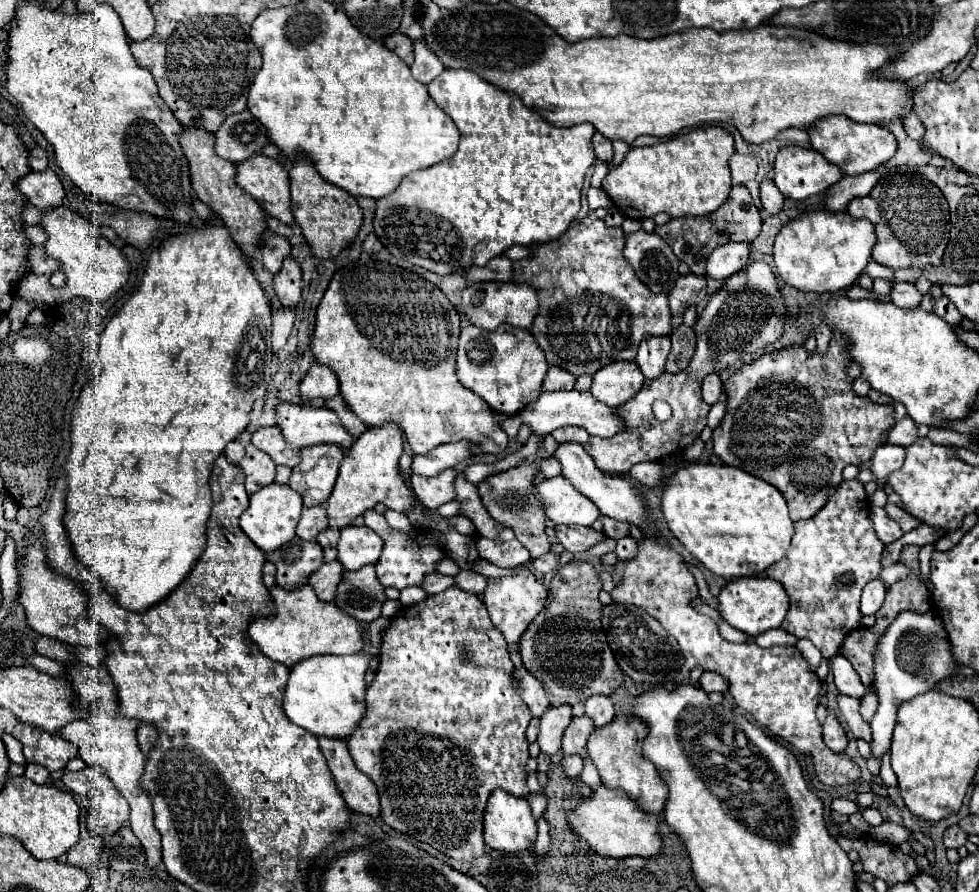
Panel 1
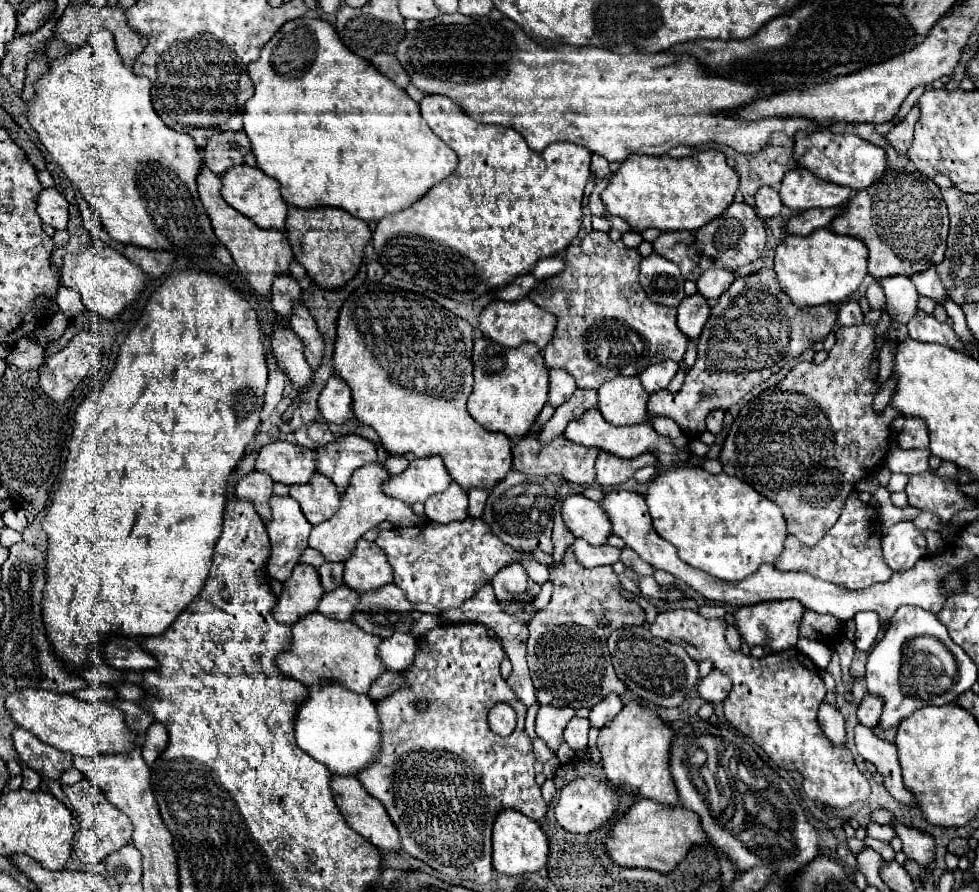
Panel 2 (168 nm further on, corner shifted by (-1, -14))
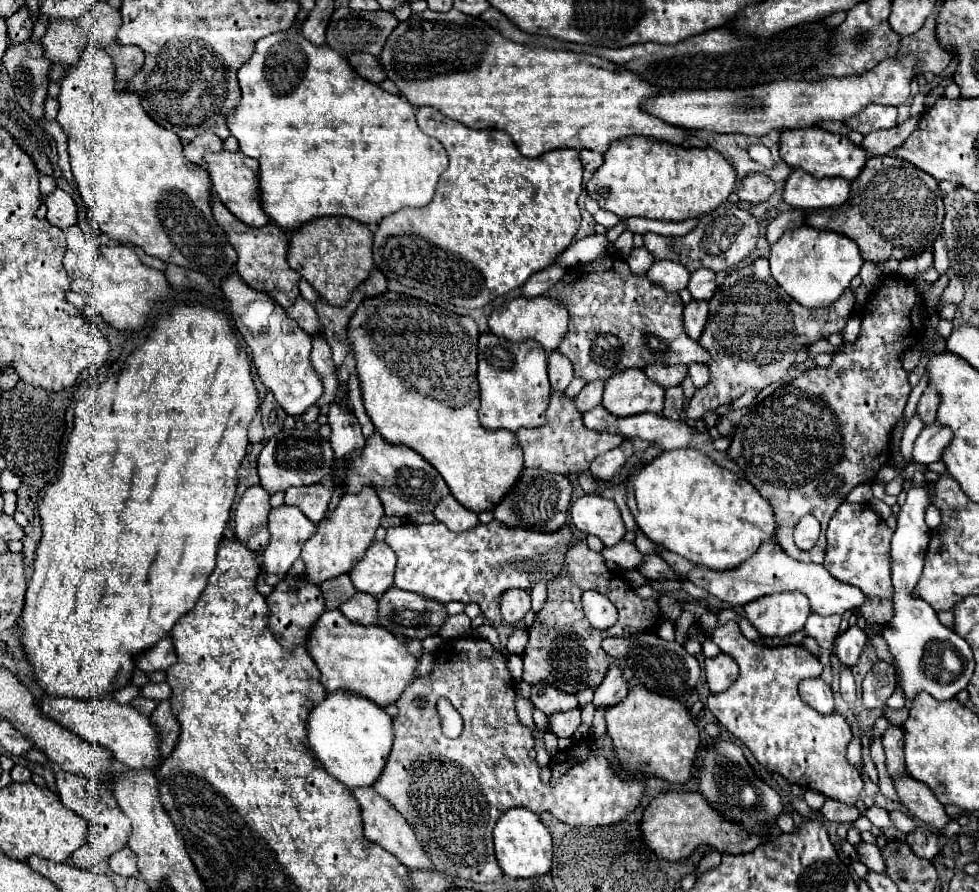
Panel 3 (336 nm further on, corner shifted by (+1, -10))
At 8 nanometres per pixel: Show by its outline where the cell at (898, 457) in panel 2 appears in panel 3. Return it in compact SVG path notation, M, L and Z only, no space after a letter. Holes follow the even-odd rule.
M939 422L925 426L915 440L913 460L923 466L941 460L945 448L951 444L951 440L953 440L953 432L947 426L943 428Z

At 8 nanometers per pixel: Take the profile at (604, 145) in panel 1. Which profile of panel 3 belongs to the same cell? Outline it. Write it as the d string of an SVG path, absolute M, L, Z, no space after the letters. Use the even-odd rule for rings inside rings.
M581 150L579 156L581 156L583 168L589 170L589 172L595 172L603 164L603 154L599 154L595 150Z

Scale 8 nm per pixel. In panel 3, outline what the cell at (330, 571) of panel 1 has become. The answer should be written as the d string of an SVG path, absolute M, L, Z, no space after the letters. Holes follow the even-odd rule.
M357 592L351 600L347 600L341 606L341 612L351 622L357 622L357 624L377 624L377 616L379 616L377 608L379 608L377 598L365 596L363 592Z

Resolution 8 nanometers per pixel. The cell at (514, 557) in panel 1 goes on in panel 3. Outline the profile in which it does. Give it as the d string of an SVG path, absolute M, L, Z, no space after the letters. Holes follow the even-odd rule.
M509 590L505 592L505 596L501 596L501 614L503 614L505 624L517 626L529 610L531 610L529 592Z

